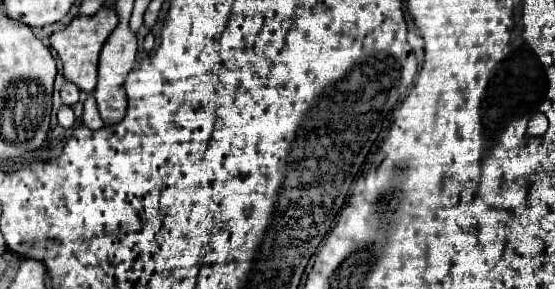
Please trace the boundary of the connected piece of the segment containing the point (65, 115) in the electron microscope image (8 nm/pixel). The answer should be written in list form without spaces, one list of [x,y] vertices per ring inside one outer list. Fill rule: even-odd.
[[[61,106],[59,112],[57,112],[57,120],[63,128],[73,128],[75,126],[75,114],[69,106]]]

